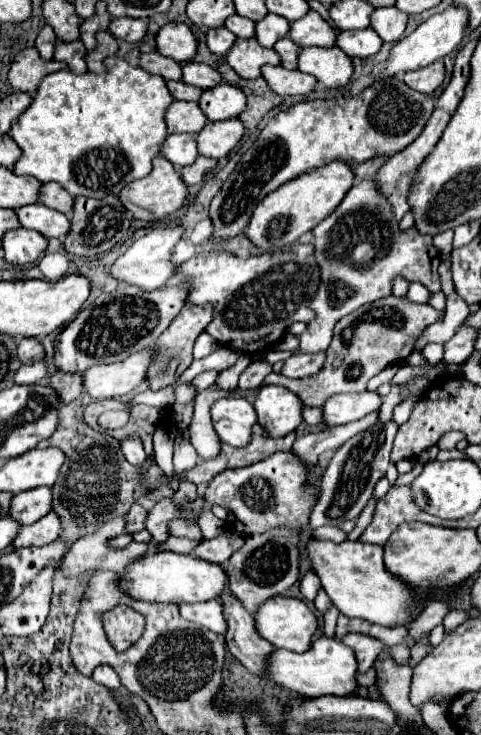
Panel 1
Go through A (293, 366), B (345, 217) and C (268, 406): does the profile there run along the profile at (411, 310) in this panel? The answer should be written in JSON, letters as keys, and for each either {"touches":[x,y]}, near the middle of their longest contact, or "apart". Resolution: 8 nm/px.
{"A":{"touches":[309,375]},"B":{"touches":[349,313]},"C":{"touches":[286,389]}}

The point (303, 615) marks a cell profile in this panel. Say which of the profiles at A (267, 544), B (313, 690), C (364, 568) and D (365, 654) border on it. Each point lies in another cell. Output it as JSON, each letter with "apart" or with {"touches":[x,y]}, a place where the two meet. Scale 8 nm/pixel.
{"A":{"touches":[267,599]},"B":{"touches":[297,651]},"C":"apart","D":"apart"}

